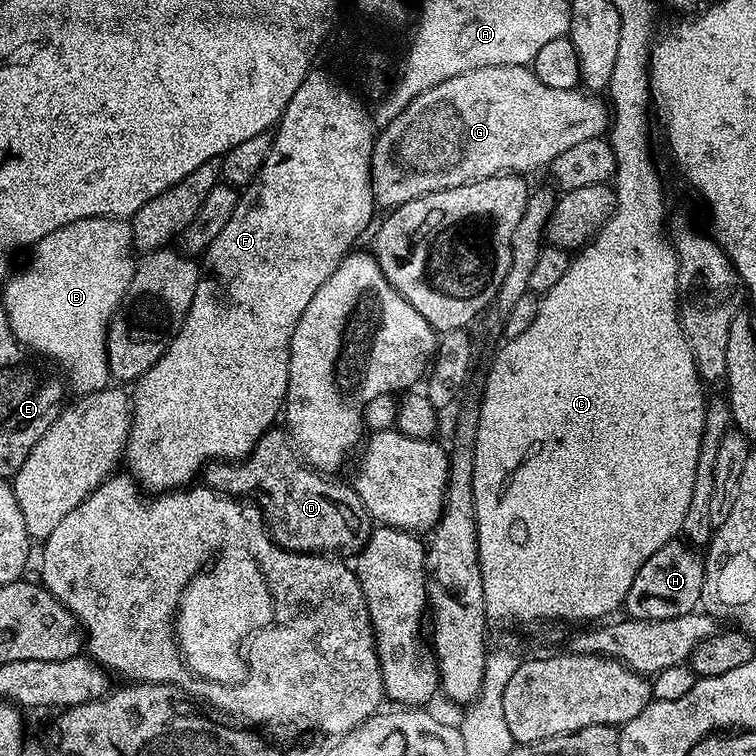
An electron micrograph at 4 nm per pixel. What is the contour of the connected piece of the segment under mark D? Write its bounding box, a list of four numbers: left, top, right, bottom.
[202,430,374,554]

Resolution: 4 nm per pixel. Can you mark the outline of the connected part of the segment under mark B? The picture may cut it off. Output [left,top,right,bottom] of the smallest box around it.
[2,216,136,394]

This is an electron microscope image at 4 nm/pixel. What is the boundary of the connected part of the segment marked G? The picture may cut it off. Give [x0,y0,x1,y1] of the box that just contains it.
[372,64,610,210]

